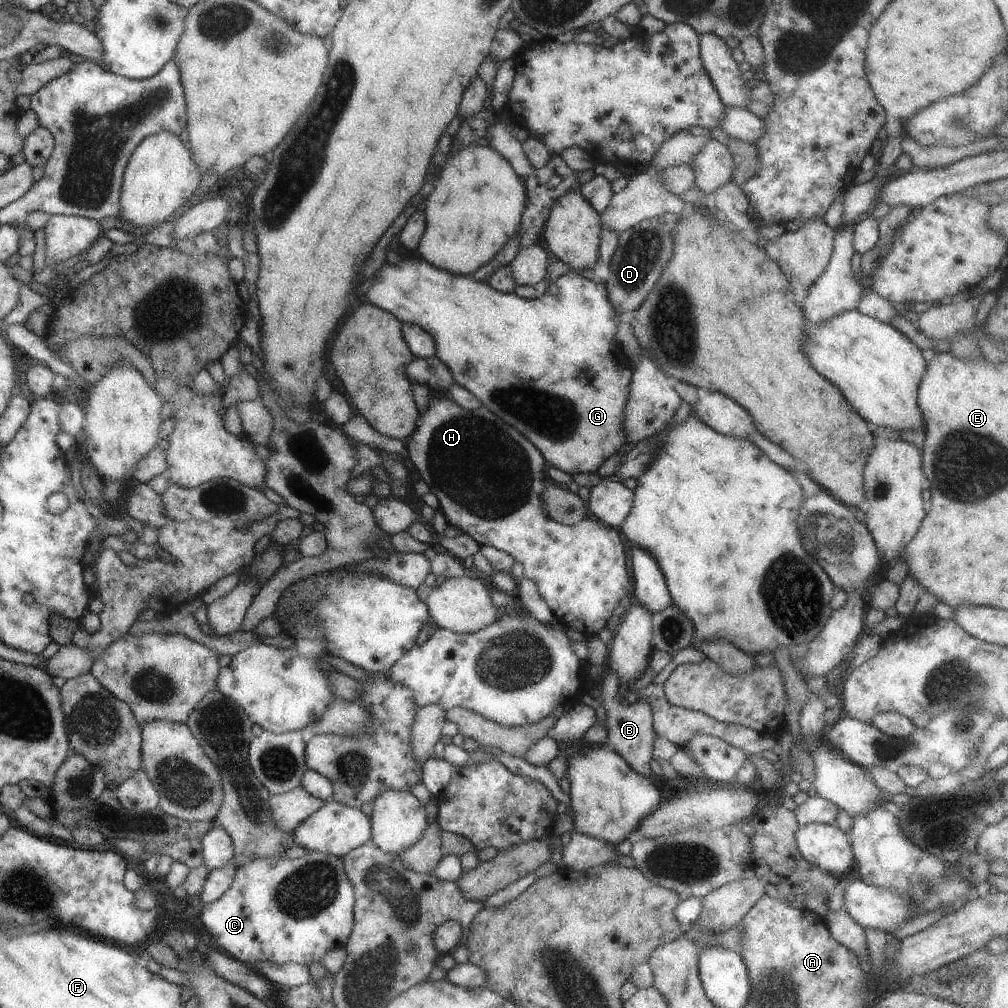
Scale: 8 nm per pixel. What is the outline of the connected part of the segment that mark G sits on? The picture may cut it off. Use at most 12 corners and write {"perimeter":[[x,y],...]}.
{"perimeter":[[423,259],[367,302],[569,475],[626,442],[603,283],[531,300]]}

